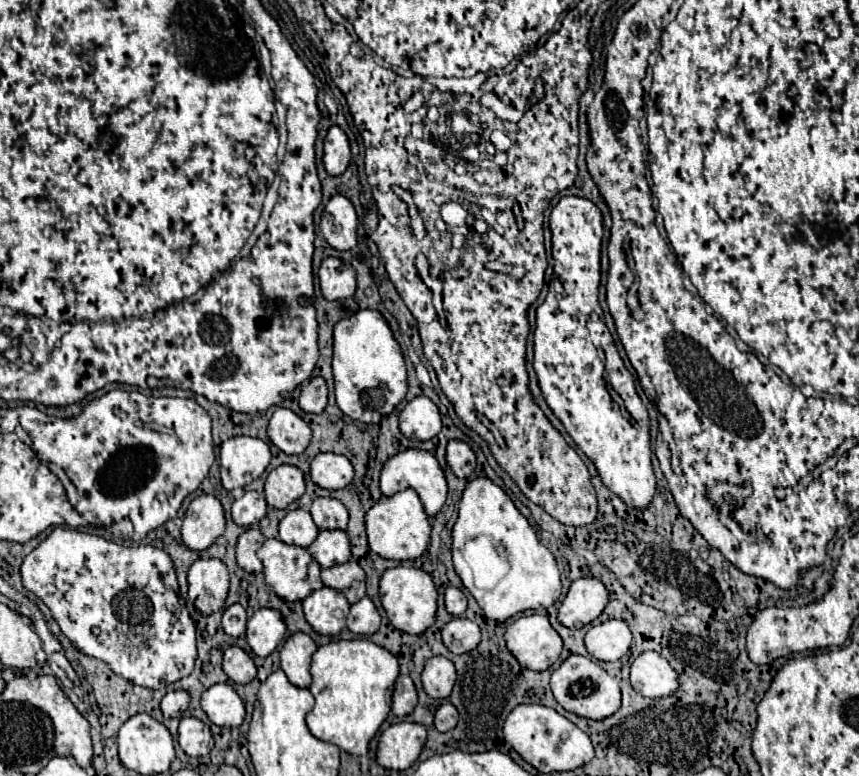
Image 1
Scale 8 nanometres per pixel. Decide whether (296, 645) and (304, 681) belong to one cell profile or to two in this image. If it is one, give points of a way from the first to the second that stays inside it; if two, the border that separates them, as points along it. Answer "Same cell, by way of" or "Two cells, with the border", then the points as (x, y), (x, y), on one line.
Same cell, by way of (305, 663)

